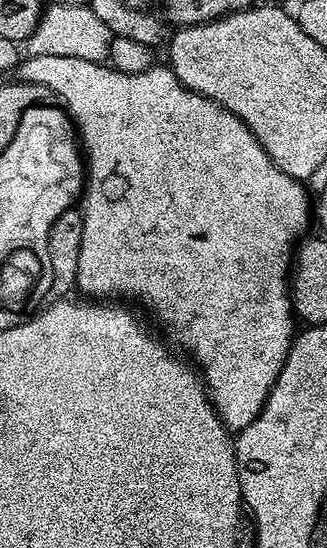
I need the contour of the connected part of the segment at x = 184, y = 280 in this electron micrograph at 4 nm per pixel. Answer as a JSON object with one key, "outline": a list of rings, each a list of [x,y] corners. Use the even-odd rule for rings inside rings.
{"outline":[[[29,54],[28,57],[20,63],[19,70],[22,70],[24,81],[32,82],[36,85],[45,87],[46,91],[57,93],[56,101],[60,103],[66,114],[72,118],[72,123],[76,133],[79,135],[80,145],[83,147],[83,158],[87,163],[87,181],[83,187],[83,202],[85,206],[80,207],[83,224],[83,244],[79,244],[79,268],[77,269],[76,289],[81,289],[82,295],[88,296],[93,300],[129,300],[125,298],[138,298],[155,317],[161,321],[163,329],[169,333],[168,341],[174,347],[182,346],[186,350],[186,355],[193,354],[192,361],[195,363],[200,375],[205,379],[205,388],[209,391],[209,400],[213,407],[217,410],[217,415],[221,418],[221,423],[224,424],[230,432],[239,432],[243,428],[247,428],[247,424],[251,424],[251,420],[255,420],[255,416],[259,416],[259,412],[263,408],[263,404],[269,399],[271,388],[275,384],[275,380],[279,376],[279,372],[283,368],[283,364],[287,360],[287,352],[295,337],[295,329],[293,330],[293,322],[295,323],[295,315],[293,313],[293,304],[291,301],[291,263],[295,258],[295,247],[306,237],[309,222],[311,226],[311,202],[309,206],[310,191],[307,189],[304,181],[287,176],[287,172],[283,172],[271,160],[271,156],[267,156],[267,152],[259,144],[257,137],[250,132],[247,124],[243,124],[243,120],[239,120],[239,116],[235,116],[227,108],[223,108],[217,102],[213,102],[210,98],[204,98],[202,94],[195,93],[191,88],[187,88],[175,76],[175,72],[170,70],[168,65],[149,66],[146,70],[141,70],[138,74],[128,74],[125,70],[112,70],[111,67],[105,66],[104,61],[94,60],[91,58],[80,58],[79,56],[43,56],[42,54]]]}

